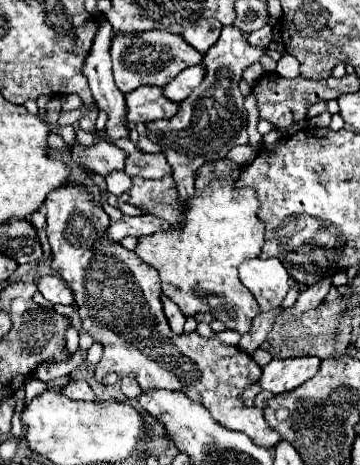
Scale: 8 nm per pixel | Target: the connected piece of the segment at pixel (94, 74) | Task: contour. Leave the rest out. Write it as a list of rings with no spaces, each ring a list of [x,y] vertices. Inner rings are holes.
[[[101,23],[97,37],[93,41],[91,53],[85,59],[83,73],[95,95],[97,107],[109,115],[105,131],[113,141],[117,141],[117,139],[129,137],[129,129],[125,119],[125,95],[117,91],[113,73],[111,73],[111,57],[109,57],[111,37],[113,37],[113,31],[109,23]]]

